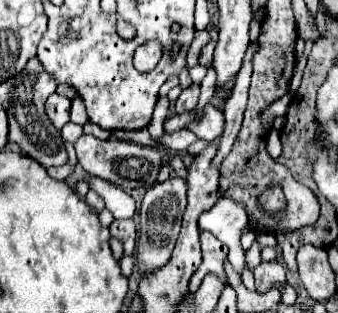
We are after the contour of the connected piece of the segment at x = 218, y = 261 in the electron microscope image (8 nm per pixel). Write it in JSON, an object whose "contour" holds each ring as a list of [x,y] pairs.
{"contour":[[[200,232],[200,240],[202,240],[202,256],[204,256],[204,262],[200,264],[200,268],[194,272],[192,280],[190,280],[190,290],[196,290],[202,282],[202,278],[212,272],[216,276],[220,276],[222,280],[226,280],[226,274],[224,274],[224,258],[228,256],[228,248],[216,238],[212,236],[210,232]]]}

